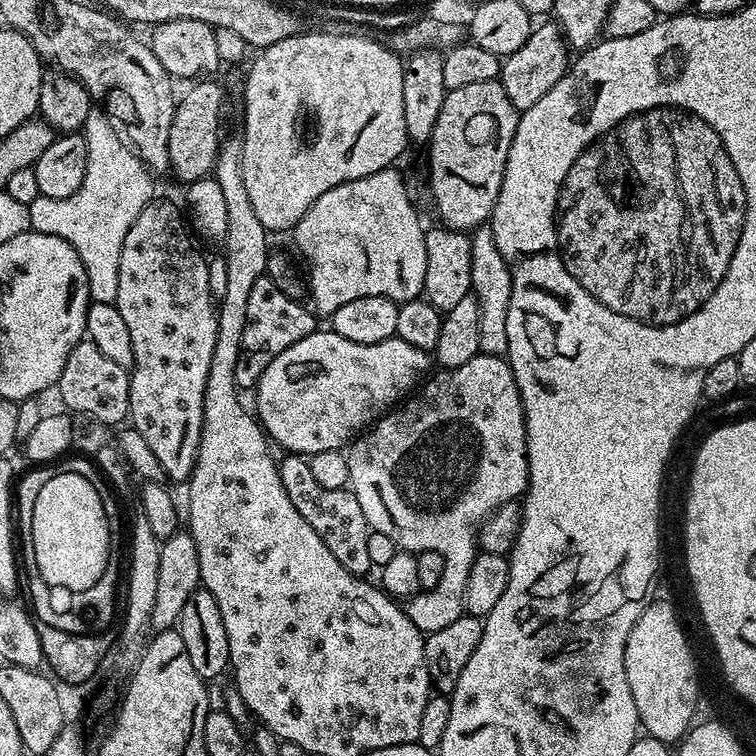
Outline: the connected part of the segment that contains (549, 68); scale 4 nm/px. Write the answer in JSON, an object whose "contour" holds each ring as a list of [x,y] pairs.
{"contour":[[[548,22],[537,23],[530,38],[526,38],[526,42],[522,42],[522,46],[514,50],[514,54],[505,56],[500,61],[500,85],[502,90],[506,90],[506,98],[510,98],[510,102],[518,110],[534,106],[534,102],[538,102],[542,94],[554,90],[554,82],[561,80],[570,67],[570,49],[560,31],[560,25],[555,22],[544,23]]]}

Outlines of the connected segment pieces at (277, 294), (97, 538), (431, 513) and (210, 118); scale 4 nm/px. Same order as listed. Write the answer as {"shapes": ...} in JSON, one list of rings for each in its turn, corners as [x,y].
{"shapes":[[[[263,274],[254,282],[253,289],[250,290],[249,302],[246,303],[245,329],[242,330],[240,346],[243,354],[237,359],[237,373],[244,375],[245,372],[249,378],[259,376],[261,365],[251,364],[247,356],[265,355],[264,357],[267,357],[269,354],[282,351],[283,348],[289,348],[294,342],[317,331],[317,317],[307,307],[304,309],[302,305],[300,300],[282,294],[282,290],[278,290],[276,283],[269,280],[267,275]]],[[[80,473],[62,474],[44,488],[40,493],[40,499],[36,498],[30,505],[30,512],[32,512],[30,533],[33,536],[34,562],[38,562],[42,578],[46,578],[46,582],[53,590],[65,588],[68,594],[93,586],[106,570],[108,555],[114,548],[114,542],[110,538],[110,526],[106,526],[106,510],[102,510],[102,498],[94,490],[91,482]]],[[[481,354],[462,366],[437,373],[404,402],[404,408],[386,412],[372,427],[355,437],[345,453],[350,473],[349,489],[356,498],[374,496],[374,500],[390,500],[390,516],[392,512],[408,516],[406,532],[430,532],[430,544],[446,548],[438,584],[417,592],[402,604],[410,622],[417,624],[425,634],[440,630],[461,616],[470,566],[478,551],[480,525],[502,503],[519,501],[528,489],[524,408],[520,405],[520,395],[507,359]]],[[[200,78],[188,93],[176,102],[174,122],[170,122],[168,163],[172,174],[183,182],[207,177],[215,169],[222,133],[220,134],[220,111],[224,108],[224,88],[216,78]]]]}

